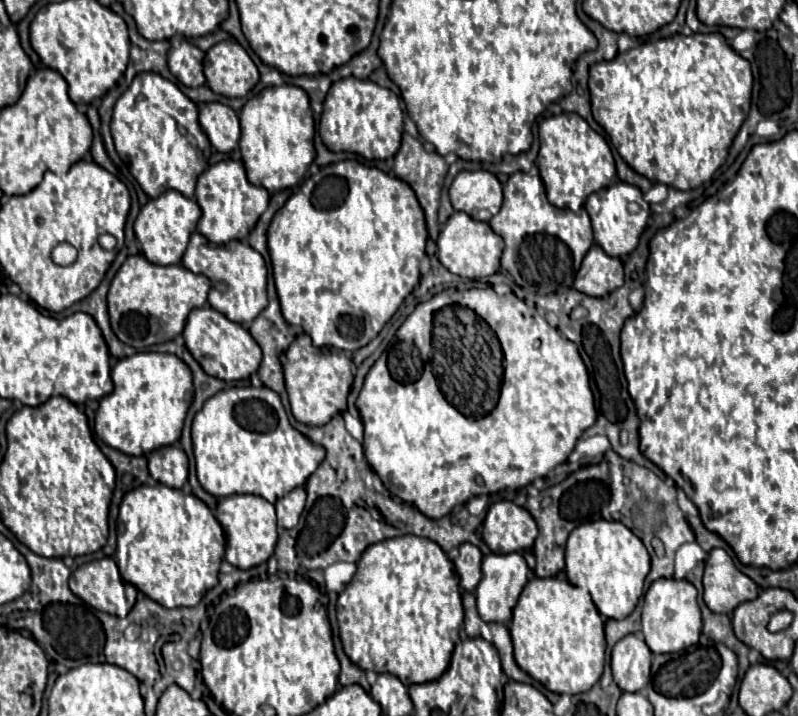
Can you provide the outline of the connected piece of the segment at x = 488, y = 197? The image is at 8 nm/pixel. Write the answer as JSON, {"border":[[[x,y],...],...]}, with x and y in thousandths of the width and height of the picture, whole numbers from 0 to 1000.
{"border":[[[578,239],[563,261],[565,286],[595,309],[613,309],[630,281],[630,264],[613,239]]]}

